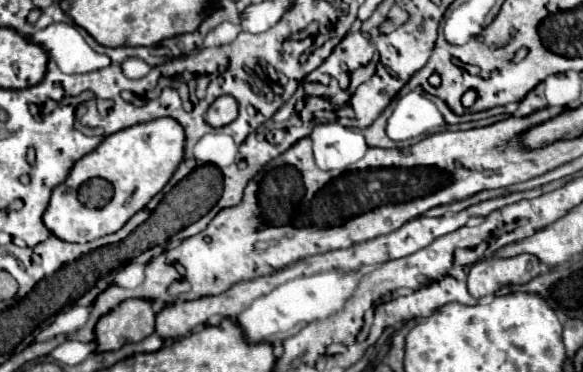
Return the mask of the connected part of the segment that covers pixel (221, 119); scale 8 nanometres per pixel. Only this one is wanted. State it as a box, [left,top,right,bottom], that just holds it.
[205,95,237,127]

